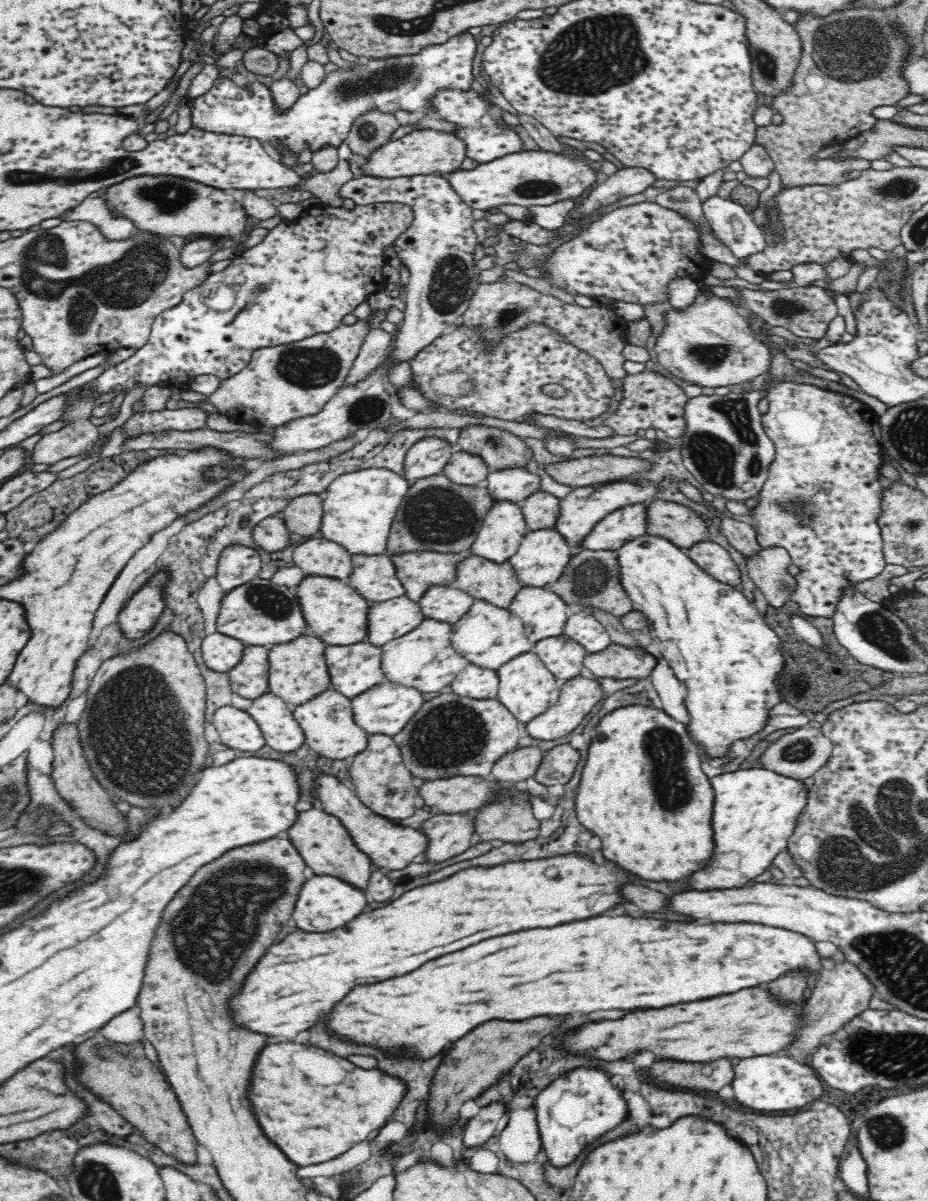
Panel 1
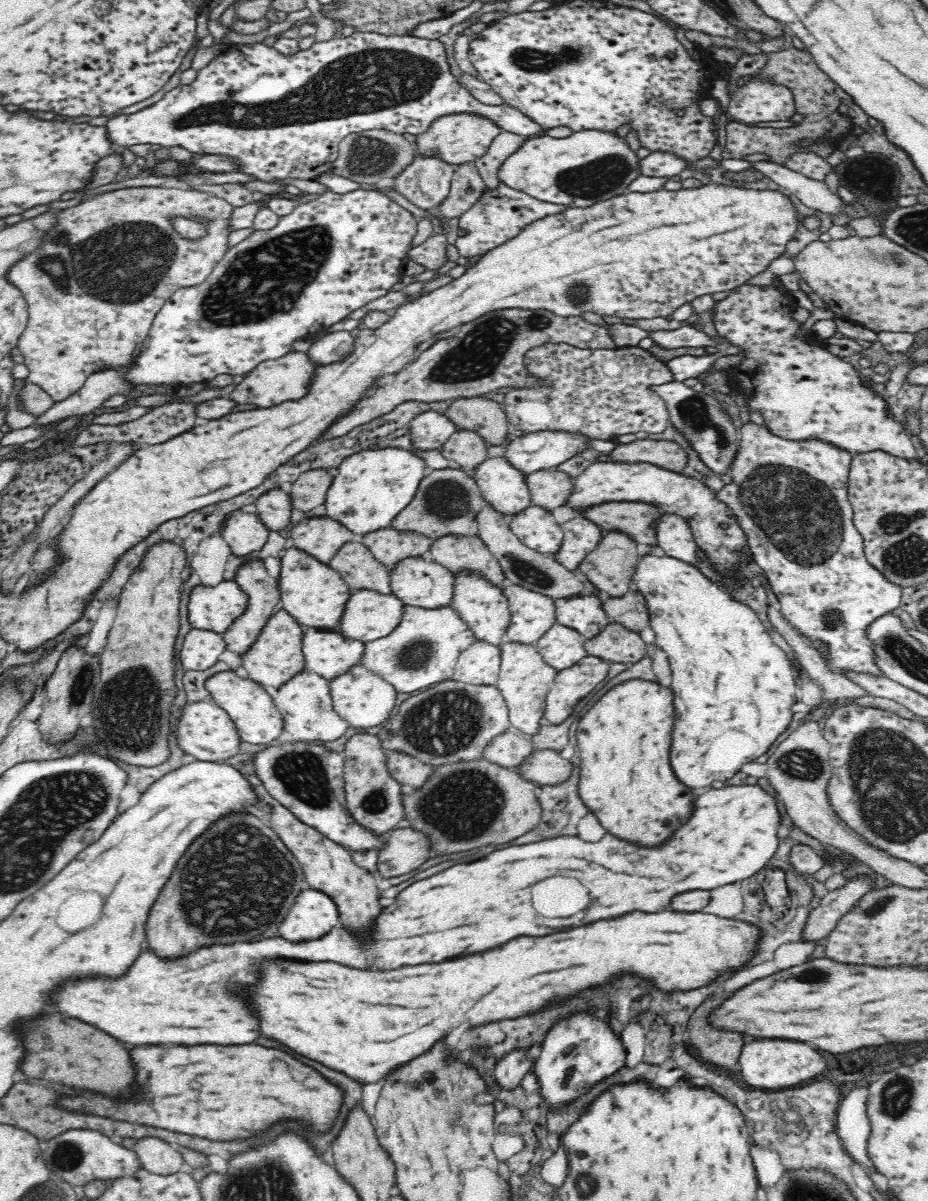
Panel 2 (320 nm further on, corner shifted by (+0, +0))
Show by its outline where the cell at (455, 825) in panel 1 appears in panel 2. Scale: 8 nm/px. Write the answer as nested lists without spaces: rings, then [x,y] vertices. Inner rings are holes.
[[[412,827],[395,829],[385,838],[385,844],[378,849],[376,875],[383,879],[408,874],[424,864],[431,845],[426,834]]]

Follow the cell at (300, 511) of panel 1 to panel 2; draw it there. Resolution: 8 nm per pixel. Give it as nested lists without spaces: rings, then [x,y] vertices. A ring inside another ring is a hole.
[[[314,468],[302,472],[292,483],[289,493],[293,508],[307,512],[324,504],[333,474],[334,470],[328,468]]]

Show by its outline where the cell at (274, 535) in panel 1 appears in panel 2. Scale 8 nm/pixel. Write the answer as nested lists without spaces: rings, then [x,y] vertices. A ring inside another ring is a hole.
[[[280,487],[262,493],[255,502],[256,514],[271,531],[278,532],[290,524],[293,504],[291,496]]]

